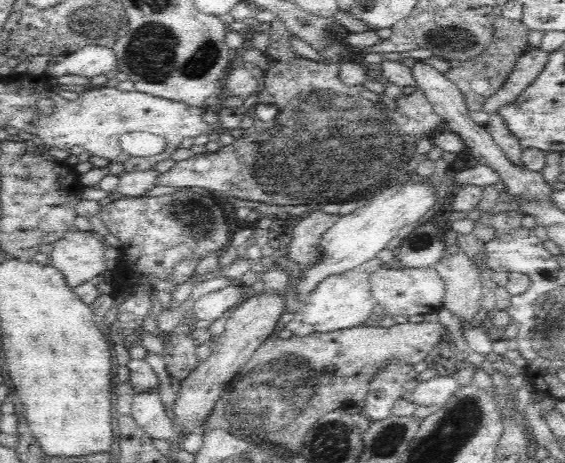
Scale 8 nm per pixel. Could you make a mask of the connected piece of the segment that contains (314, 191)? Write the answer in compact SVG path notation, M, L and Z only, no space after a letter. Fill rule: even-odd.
M274 18L269 22L268 29L268 45L265 49L264 55L269 60L269 69L265 72L266 80L265 87L261 89L260 98L257 100L257 104L273 104L273 107L277 107L279 114L277 119L273 119L271 122L263 122L258 118L255 118L254 125L251 128L245 129L244 134L240 139L234 141L233 144L222 145L215 152L205 152L203 154L194 154L193 157L175 162L171 169L164 173L159 173L155 181L156 187L172 187L175 190L180 188L198 188L201 190L207 190L213 193L220 200L225 199L237 199L241 201L259 202L261 205L267 206L282 206L283 210L288 213L289 206L306 205L309 206L310 211L322 211L324 204L336 203L345 204L357 200L366 200L369 196L378 194L382 189L388 188L393 185L397 177L408 173L407 166L411 163L411 159L417 154L416 143L426 136L432 137L436 133L436 125L441 122L441 118L435 114L434 108L427 100L425 93L418 90L409 96L404 96L397 100L398 111L389 110L386 105L381 101L378 94L378 89L370 85L345 85L341 82L340 74L341 67L344 65L343 52L345 52L346 44L339 38L333 38L329 36L327 43L325 43L325 49L317 51L319 57L317 59L307 59L307 57L301 57L297 54L295 47L291 39L296 37L301 41L299 36L289 31L289 28L285 25L285 22L281 18Z

